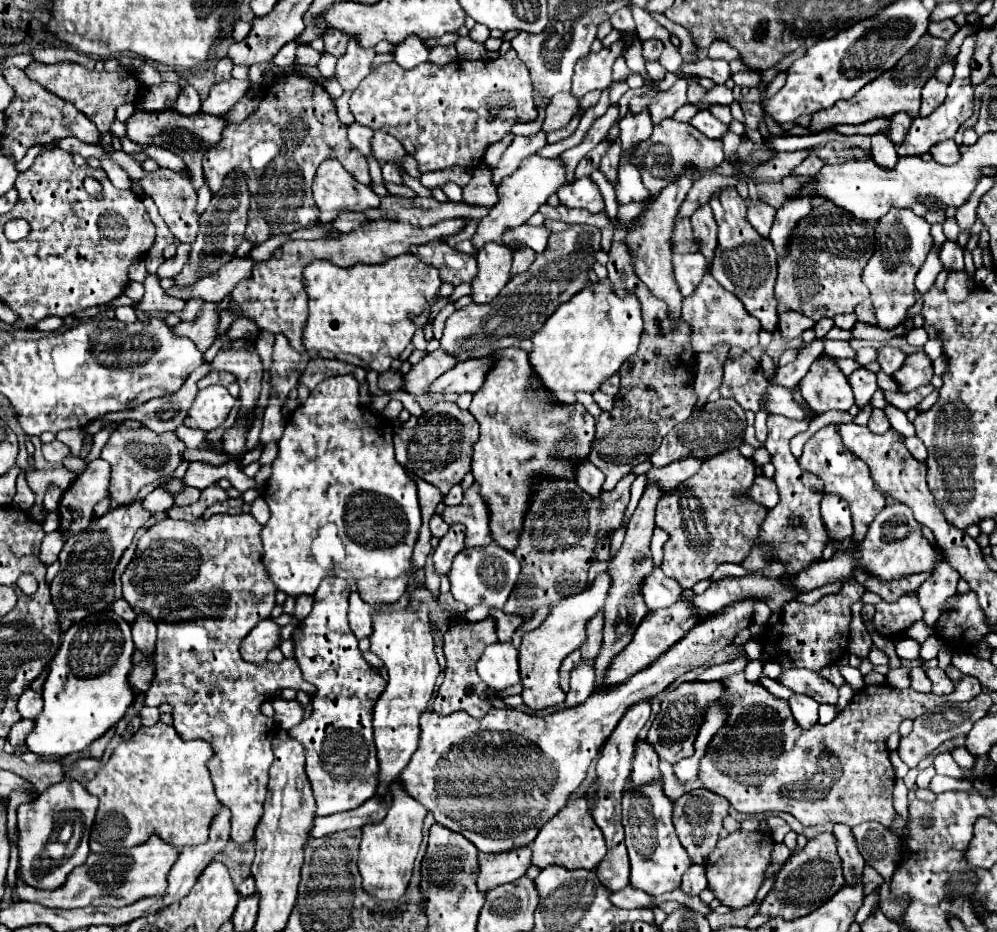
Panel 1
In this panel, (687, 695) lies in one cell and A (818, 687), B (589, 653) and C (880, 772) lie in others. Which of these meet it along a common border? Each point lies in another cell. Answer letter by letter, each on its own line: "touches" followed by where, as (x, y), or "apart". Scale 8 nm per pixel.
A: apart
B: apart
C: touches (721, 692)

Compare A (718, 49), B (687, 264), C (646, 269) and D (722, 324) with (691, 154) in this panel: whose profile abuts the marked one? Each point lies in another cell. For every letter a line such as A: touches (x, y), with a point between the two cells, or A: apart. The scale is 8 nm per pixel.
A: apart
B: apart
C: touches (693, 167)
D: apart

